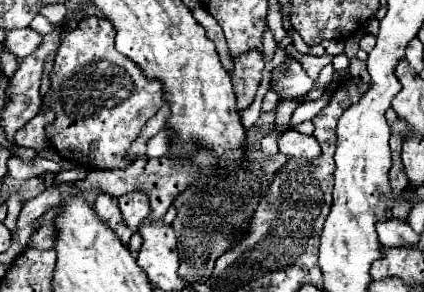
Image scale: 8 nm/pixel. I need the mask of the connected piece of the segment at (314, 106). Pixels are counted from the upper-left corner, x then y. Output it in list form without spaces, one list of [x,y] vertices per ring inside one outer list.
[[[323,95],[319,99],[307,101],[299,105],[291,117],[290,126],[296,126],[296,124],[300,124],[300,122],[314,118],[314,116],[329,103],[329,98],[330,97]]]

